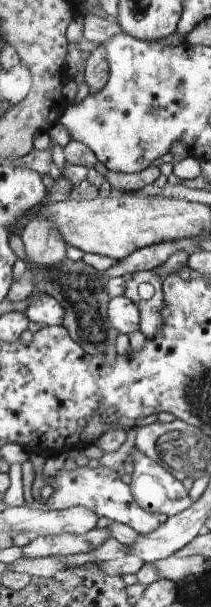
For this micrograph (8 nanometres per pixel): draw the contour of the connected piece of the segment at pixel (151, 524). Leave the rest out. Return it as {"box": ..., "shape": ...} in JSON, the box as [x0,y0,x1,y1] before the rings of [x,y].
{"box":[44,464,167,535],"shape":[[[87,464],[67,470],[64,467],[55,475],[49,475],[47,482],[53,480],[49,497],[44,501],[45,506],[53,510],[68,509],[76,506],[84,506],[94,510],[101,517],[106,516],[117,523],[123,523],[135,529],[139,534],[147,535],[161,526],[167,519],[162,512],[150,513],[141,508],[133,498],[130,485],[123,483],[121,477],[114,469],[105,465],[91,468]]]}

